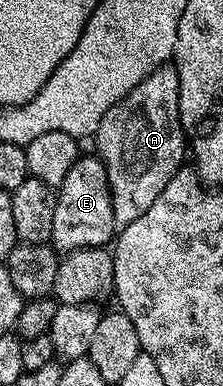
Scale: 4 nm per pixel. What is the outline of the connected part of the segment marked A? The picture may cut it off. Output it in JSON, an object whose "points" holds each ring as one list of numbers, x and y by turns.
{"points":[[175,63,159,64,126,98,106,110,94,133,95,151,106,166,117,229,146,214,154,198,166,190,166,182,185,163,186,137,178,110,179,89]]}

